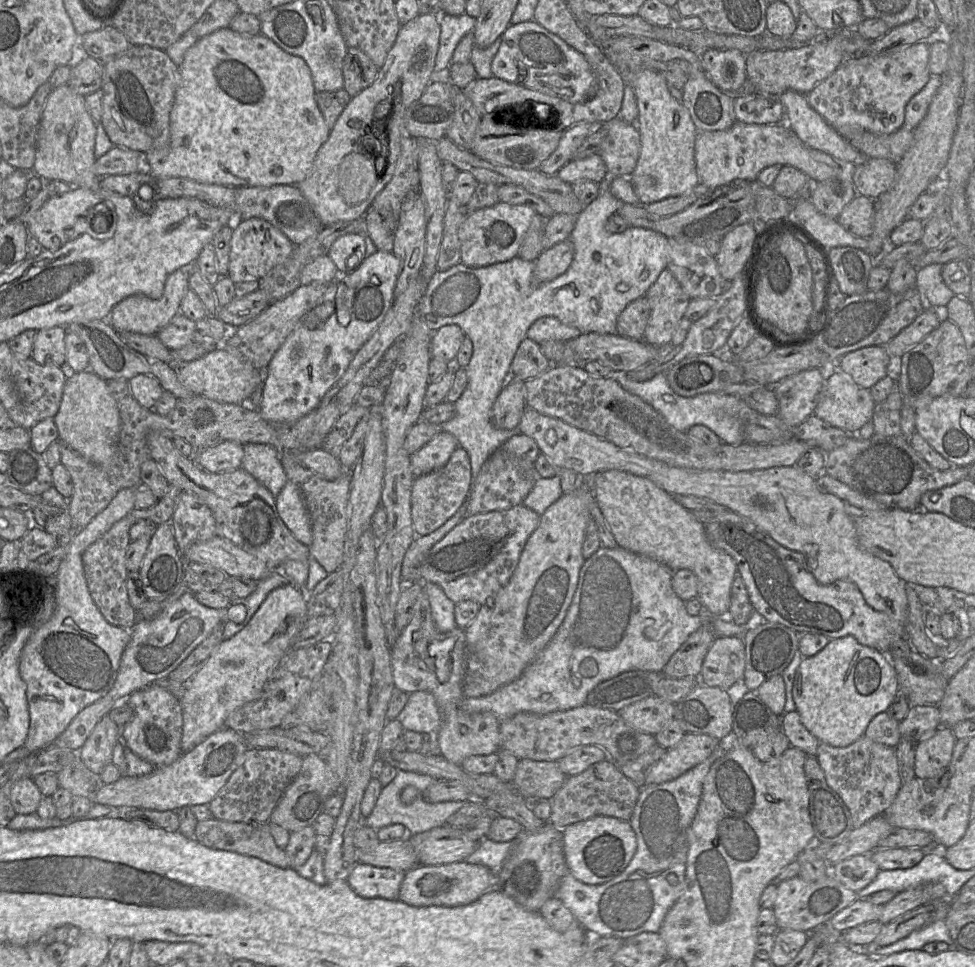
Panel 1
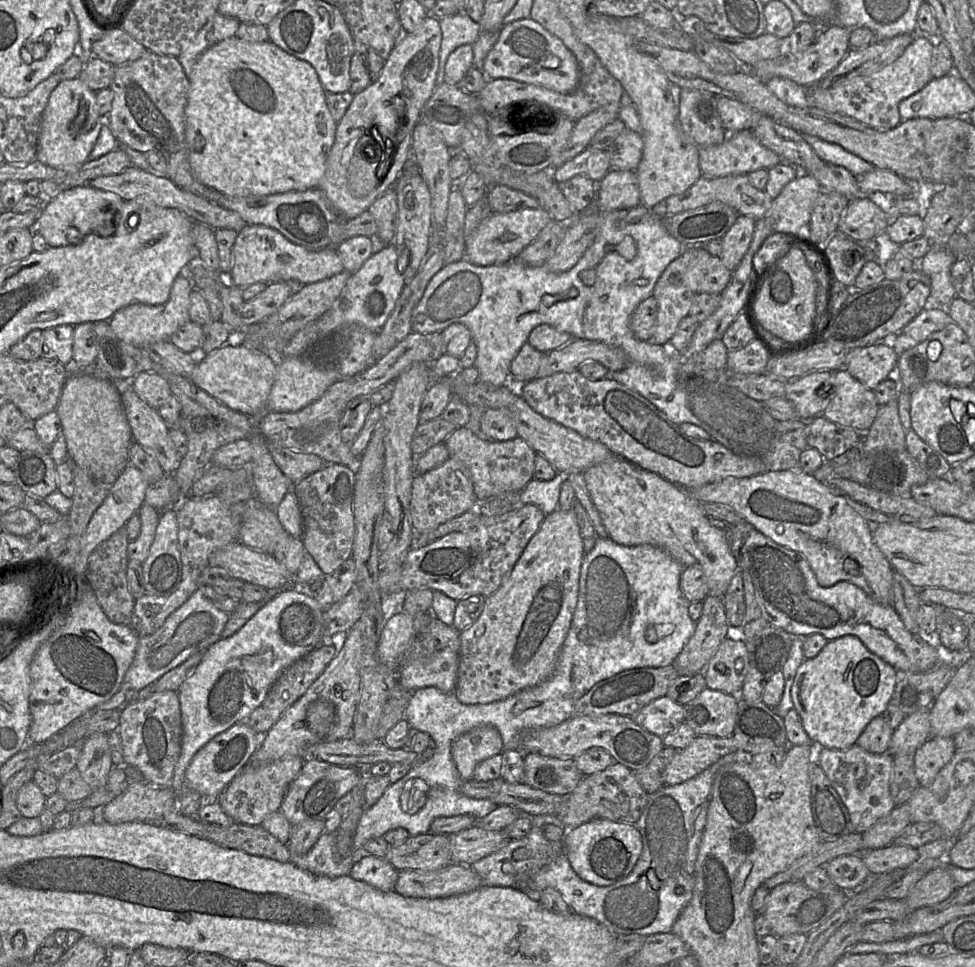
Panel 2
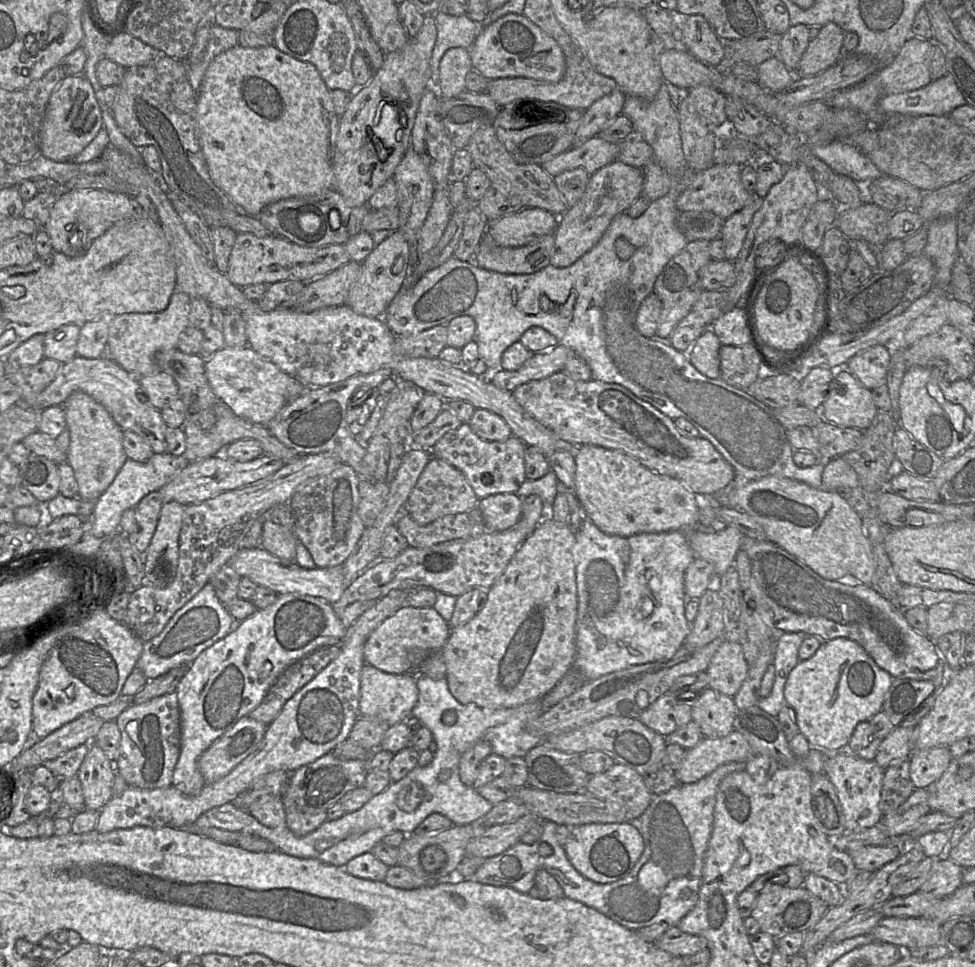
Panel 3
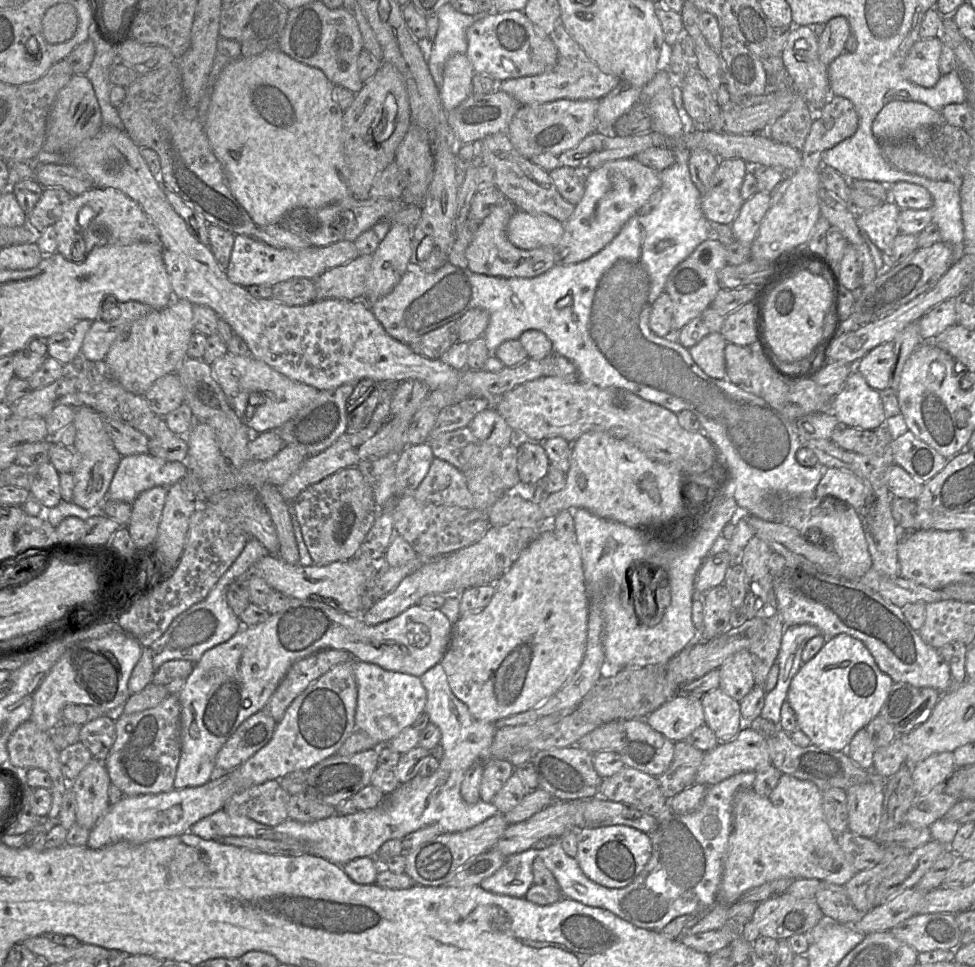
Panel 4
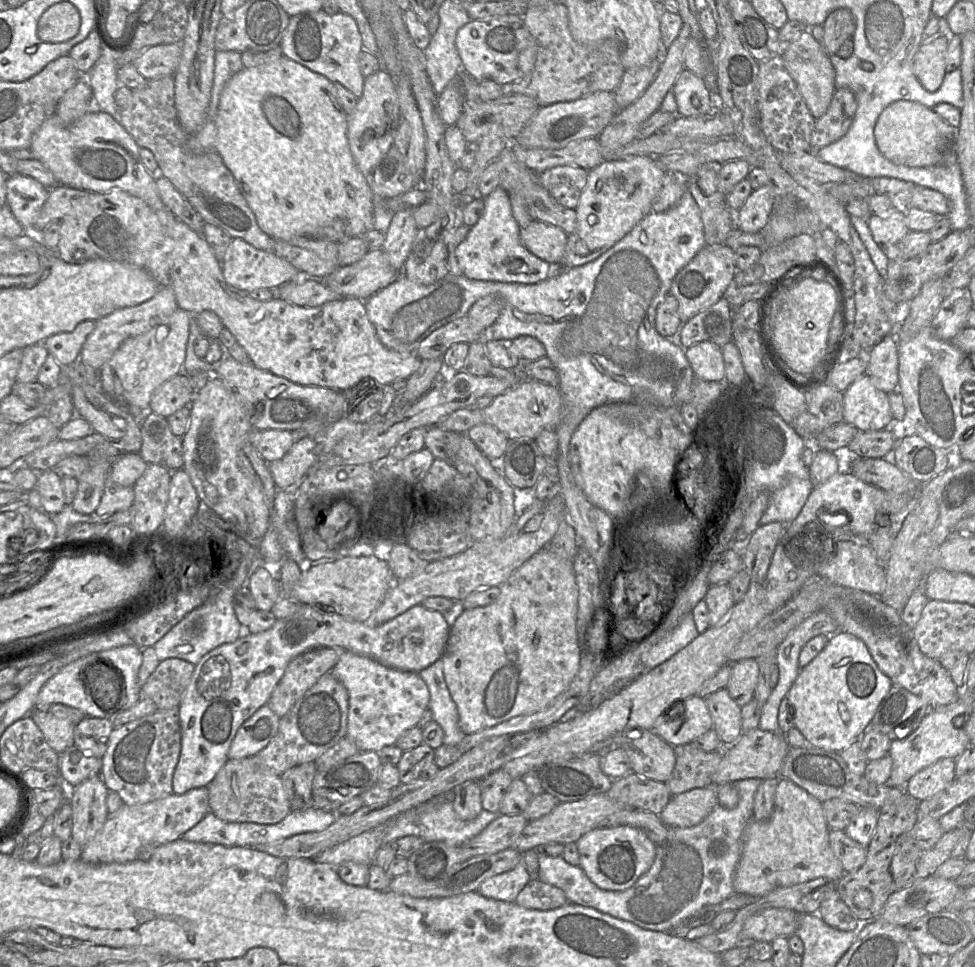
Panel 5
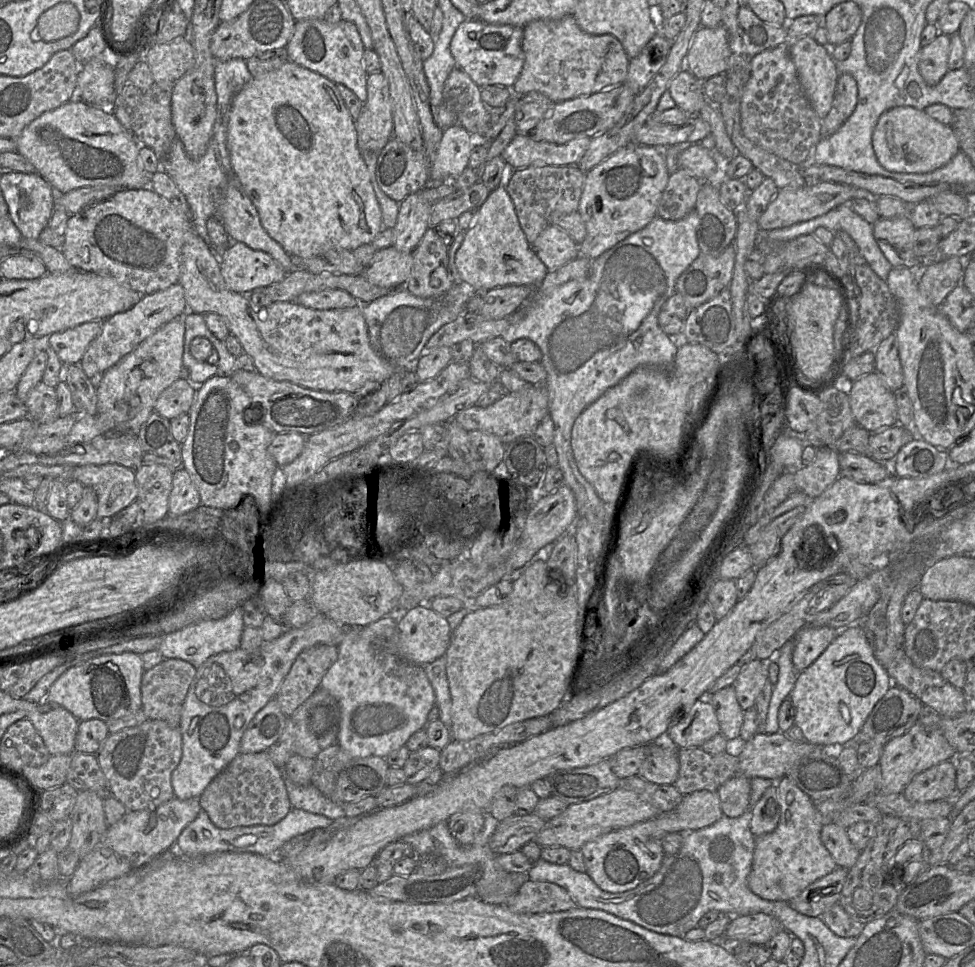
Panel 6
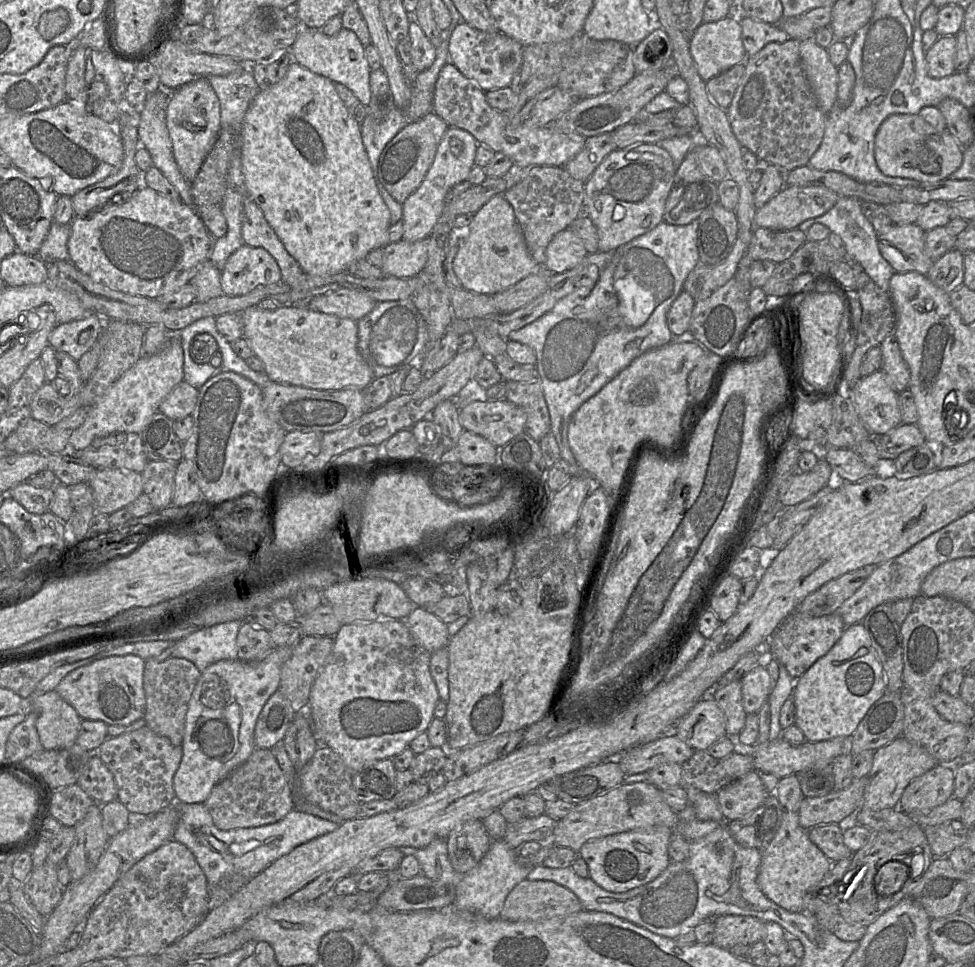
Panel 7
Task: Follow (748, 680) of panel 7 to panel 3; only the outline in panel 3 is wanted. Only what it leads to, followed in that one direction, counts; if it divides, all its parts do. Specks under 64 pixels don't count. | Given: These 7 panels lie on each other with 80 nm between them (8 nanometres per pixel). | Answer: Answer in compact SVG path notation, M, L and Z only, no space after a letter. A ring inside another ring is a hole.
M724 641L706 670L709 688L733 698L745 681L748 670L742 646L737 641Z

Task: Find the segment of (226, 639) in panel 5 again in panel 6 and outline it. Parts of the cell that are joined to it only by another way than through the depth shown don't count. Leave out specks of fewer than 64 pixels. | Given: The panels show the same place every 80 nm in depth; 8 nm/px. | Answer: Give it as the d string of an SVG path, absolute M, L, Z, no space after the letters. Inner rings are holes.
M239 606L221 619L191 624L181 630L167 634L163 637L158 651L164 659L181 659L189 662L197 669L211 656L238 649L244 627L242 607Z

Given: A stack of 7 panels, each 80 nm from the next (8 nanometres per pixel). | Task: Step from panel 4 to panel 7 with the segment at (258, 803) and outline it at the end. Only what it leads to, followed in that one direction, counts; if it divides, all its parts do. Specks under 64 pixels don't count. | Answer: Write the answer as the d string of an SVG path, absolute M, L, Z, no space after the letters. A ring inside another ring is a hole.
M256 748L243 764L217 783L204 804L221 830L273 824L294 809L290 785L272 749L266 748Z

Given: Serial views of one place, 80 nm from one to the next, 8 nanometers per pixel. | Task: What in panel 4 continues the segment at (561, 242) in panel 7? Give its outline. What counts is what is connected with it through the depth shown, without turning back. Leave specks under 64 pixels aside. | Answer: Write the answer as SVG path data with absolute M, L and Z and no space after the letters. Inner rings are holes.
M515 210L511 216L506 234L516 247L532 250L543 246L555 247L564 233L564 225L546 214L529 214Z

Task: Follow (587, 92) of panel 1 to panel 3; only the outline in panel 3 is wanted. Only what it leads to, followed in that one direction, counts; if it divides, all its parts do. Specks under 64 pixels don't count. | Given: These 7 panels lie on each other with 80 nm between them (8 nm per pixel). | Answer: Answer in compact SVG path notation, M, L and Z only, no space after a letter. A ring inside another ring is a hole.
M509 13L483 25L469 51L474 70L489 80L524 77L558 82L565 74L565 57L559 44L524 14Z

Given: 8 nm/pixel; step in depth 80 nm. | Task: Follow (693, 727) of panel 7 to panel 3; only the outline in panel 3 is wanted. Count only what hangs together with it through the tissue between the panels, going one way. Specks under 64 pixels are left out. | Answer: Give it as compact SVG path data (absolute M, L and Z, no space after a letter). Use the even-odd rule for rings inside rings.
M671 693L660 696L640 716L639 720L648 728L667 737L692 721L692 706L680 702Z

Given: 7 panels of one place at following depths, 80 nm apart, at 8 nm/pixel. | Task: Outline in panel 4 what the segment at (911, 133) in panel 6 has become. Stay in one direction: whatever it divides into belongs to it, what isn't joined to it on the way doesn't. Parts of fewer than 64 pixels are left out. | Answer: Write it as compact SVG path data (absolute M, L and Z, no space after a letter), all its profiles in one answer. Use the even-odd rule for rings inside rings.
M894 100L879 111L872 123L872 133L879 142L903 140L921 126L942 122L941 113L923 103Z

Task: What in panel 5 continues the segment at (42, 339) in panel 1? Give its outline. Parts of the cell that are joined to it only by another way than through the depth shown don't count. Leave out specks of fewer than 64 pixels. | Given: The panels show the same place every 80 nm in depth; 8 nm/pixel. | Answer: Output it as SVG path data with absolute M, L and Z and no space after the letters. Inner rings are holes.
M86 320L79 323L73 331L52 335L43 343L62 367L70 365L80 358L82 347L94 328L95 321Z

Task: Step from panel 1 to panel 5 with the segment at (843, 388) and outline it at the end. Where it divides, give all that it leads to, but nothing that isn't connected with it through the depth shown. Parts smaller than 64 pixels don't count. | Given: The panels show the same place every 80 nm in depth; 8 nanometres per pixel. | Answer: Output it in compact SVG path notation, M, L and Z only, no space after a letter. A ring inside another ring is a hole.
M868 375L856 379L843 392L843 419L858 430L883 430L892 418L887 393L878 389Z

